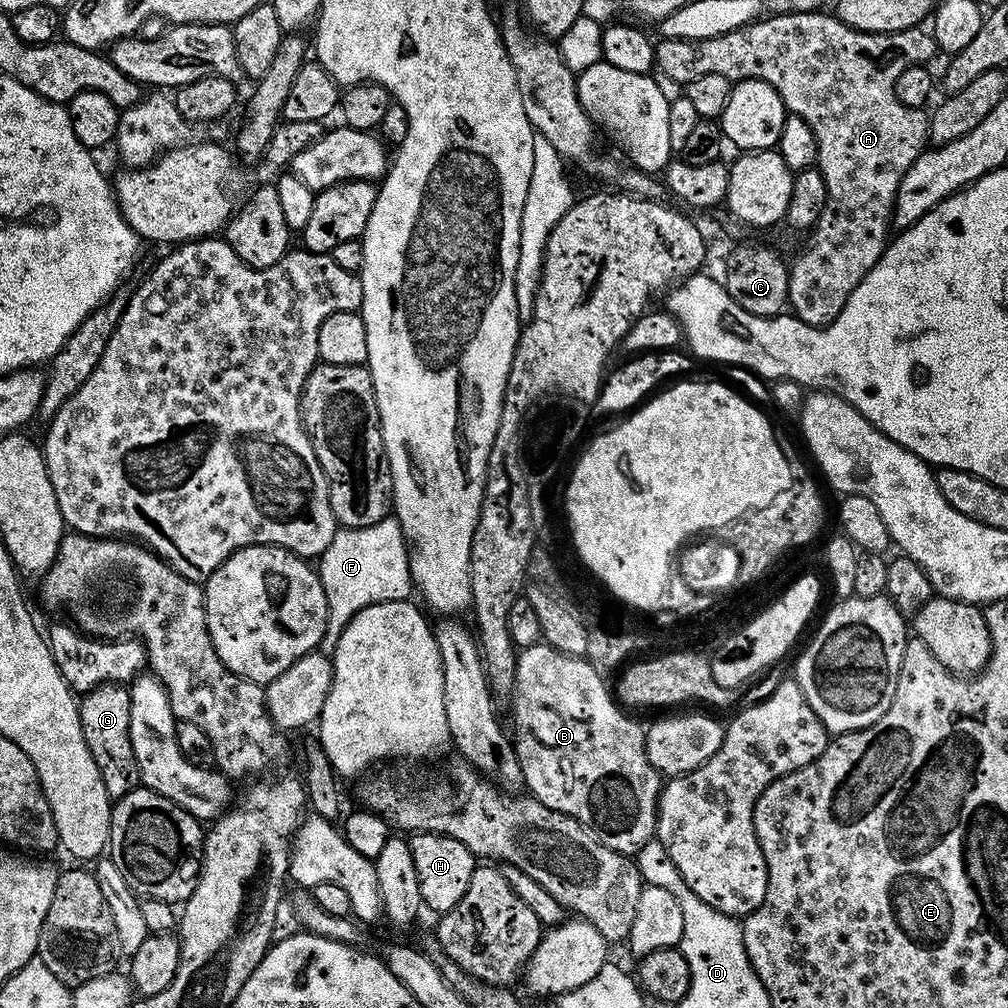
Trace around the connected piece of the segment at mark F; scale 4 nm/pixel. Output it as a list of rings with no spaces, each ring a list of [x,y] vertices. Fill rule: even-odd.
[[[395,518],[383,520],[369,528],[337,531],[334,542],[318,564],[320,581],[328,599],[328,619],[333,637],[339,638],[347,624],[362,610],[375,604],[408,600],[413,595],[409,555],[405,534],[400,529],[400,521]]]

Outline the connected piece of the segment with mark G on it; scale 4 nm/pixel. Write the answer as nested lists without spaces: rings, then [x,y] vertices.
[[[104,684],[98,690],[87,693],[80,704],[80,721],[82,734],[86,738],[86,746],[90,746],[90,754],[94,754],[94,762],[98,762],[102,782],[106,782],[106,790],[113,801],[118,801],[126,794],[130,794],[140,784],[138,762],[134,758],[134,746],[130,742],[131,697],[131,691],[123,684]]]

